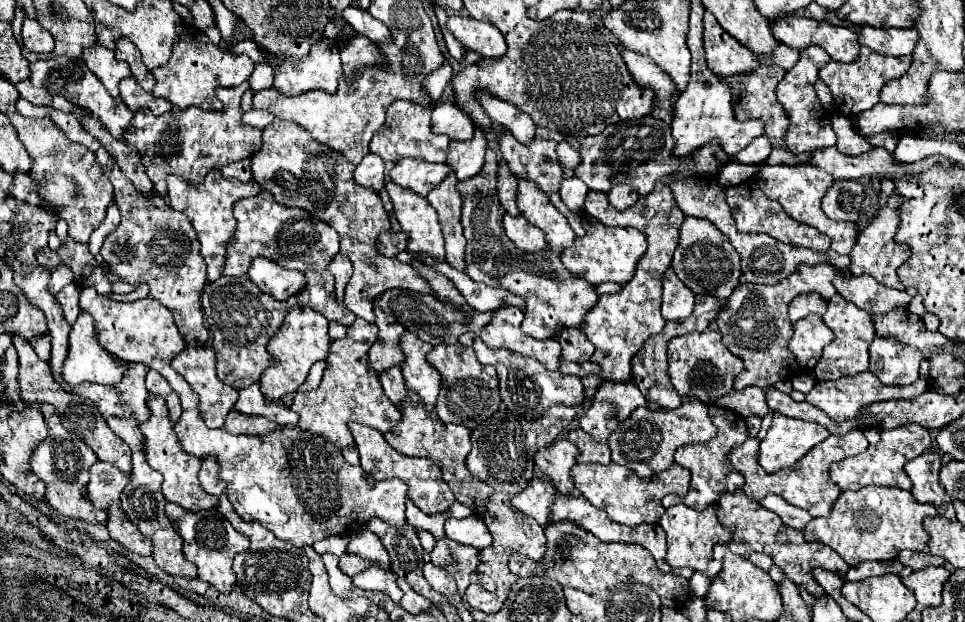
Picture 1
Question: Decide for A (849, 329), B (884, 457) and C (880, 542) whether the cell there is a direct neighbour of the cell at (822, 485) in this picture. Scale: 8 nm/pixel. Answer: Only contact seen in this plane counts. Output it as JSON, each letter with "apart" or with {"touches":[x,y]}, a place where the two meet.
{"A":"apart","B":{"touches":[840,460]},"C":{"touches":[831,508]}}

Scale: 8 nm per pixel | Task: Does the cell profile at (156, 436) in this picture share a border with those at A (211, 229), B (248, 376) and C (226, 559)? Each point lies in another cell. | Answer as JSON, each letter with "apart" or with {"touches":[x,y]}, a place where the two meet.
{"A":"apart","B":"apart","C":{"touches":[190,510]}}

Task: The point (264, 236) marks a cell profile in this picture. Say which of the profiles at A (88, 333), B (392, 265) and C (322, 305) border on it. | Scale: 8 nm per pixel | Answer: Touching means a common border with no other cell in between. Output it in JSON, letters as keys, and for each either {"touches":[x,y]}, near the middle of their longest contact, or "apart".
{"A":"apart","B":{"touches":[307,212]},"C":{"touches":[314,270]}}

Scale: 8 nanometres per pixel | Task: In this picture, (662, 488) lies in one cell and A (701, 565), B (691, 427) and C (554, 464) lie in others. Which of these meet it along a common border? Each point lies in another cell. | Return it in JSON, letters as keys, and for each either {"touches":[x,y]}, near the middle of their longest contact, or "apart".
{"A":{"touches":[661,515]},"B":{"touches":[637,474]},"C":{"touches":[571,475]}}

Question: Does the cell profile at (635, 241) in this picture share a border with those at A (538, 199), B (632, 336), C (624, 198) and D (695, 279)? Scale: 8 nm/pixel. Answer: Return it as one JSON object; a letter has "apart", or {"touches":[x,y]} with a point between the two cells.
{"A":{"touches":[571,245]},"B":{"touches":[623,227]},"C":"apart","D":"apart"}

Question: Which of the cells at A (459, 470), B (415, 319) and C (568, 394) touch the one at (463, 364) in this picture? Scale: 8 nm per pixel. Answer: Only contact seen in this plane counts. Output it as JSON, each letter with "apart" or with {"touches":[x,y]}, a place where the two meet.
{"A":{"touches":[451,423]},"B":{"touches":[445,343]},"C":{"touches":[495,372]}}

